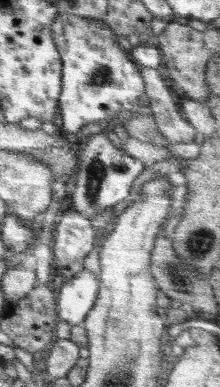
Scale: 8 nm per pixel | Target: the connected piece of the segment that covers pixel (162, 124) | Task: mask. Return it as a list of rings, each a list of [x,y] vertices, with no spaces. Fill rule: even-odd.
[[[143,67],[142,70],[146,79],[146,93],[152,97],[149,109],[158,131],[167,142],[193,142],[198,132],[181,113],[179,104],[163,81],[163,74],[162,69]]]

